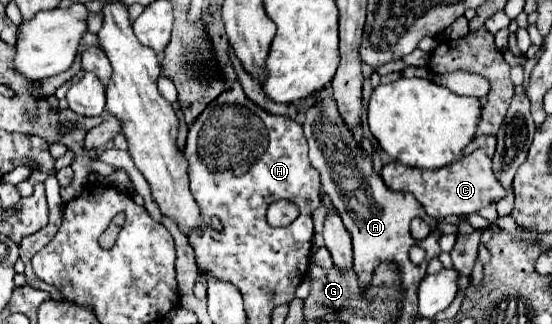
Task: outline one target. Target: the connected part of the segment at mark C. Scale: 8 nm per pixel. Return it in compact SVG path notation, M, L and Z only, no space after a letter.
M478 149L470 155L460 157L458 161L436 169L414 169L402 163L388 163L380 171L384 183L392 191L410 191L426 209L426 213L434 219L444 219L446 215L470 215L476 213L478 209L498 203L500 199L506 197L506 189L498 183L492 171L492 159L486 155L484 149Z

